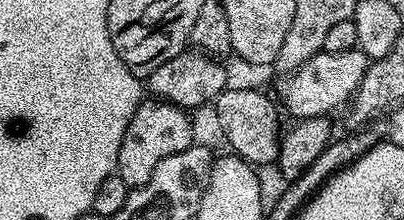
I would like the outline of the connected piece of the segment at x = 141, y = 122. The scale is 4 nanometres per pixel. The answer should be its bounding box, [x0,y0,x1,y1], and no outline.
[116,99,195,190]

